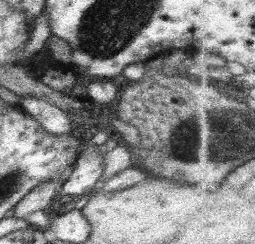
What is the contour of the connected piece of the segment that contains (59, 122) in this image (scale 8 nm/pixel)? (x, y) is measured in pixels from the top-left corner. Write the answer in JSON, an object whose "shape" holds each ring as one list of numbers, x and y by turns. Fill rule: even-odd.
{"shape":[[22,97,18,106,29,113,49,135,72,134,71,121,65,111,45,99]]}

